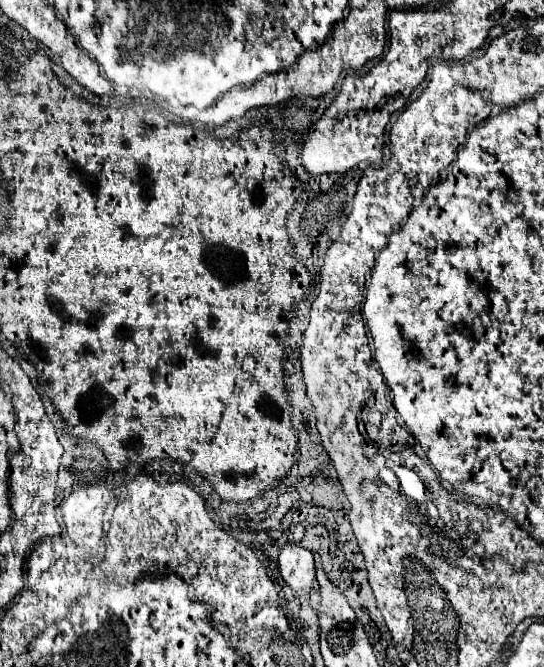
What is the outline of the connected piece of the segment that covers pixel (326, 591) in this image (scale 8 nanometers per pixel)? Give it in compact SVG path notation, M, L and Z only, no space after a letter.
M316 559L318 563L318 583L320 583L320 591L310 595L310 607L316 613L326 613L332 615L332 619L340 619L340 621L356 621L354 611L350 609L348 601L342 597L342 593L338 591L338 587L334 587L326 573L320 567L320 559Z

